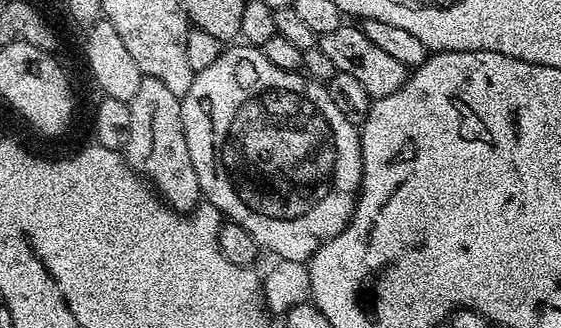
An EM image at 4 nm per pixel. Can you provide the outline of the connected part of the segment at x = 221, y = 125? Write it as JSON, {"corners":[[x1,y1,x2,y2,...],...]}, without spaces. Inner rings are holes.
{"corners":[[230,44,225,47,222,51,222,55,216,59,212,64,208,64,208,68,197,71,194,79,192,80,192,88,188,88,188,92,183,98,181,98,182,104,182,123,184,124,184,136,188,140,188,156,192,156,192,168,196,168,196,176,198,177,198,183,202,189,201,197,207,202,211,202,214,207,218,209,231,222,238,222,240,228,248,228,248,232,252,232,252,236,258,242,259,247,263,251,271,250,272,253,278,254,279,259,282,260,296,260,297,262,306,262,313,258,314,253,319,248,326,245,327,242,337,236,344,227,350,225,350,220,354,216,354,211,358,204,358,196,362,189,362,140,360,137,360,130,355,123,348,120,348,116,344,116,344,112,340,112,340,108,336,108,336,100,332,100,329,89,323,83,307,76,302,72,295,72,292,70,281,70,276,68,276,64,272,64,272,60,268,60,268,56,264,56,261,49,257,45,251,44]]}

